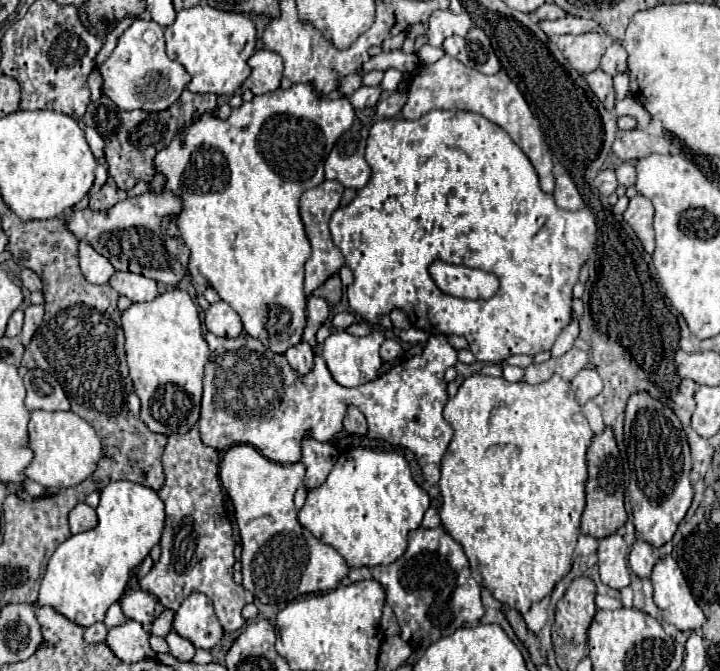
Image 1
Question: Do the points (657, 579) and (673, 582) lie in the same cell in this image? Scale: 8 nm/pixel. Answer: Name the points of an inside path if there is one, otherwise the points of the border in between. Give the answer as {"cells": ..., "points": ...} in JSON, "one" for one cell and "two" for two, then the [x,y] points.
{"cells":"one","points":[[665,582]]}

